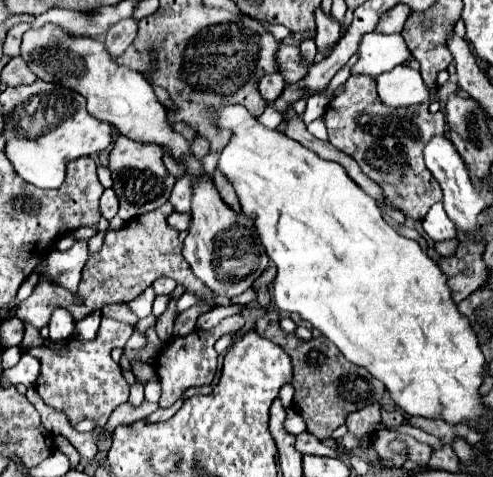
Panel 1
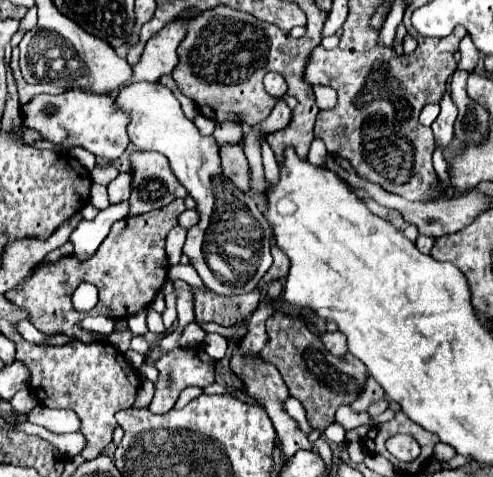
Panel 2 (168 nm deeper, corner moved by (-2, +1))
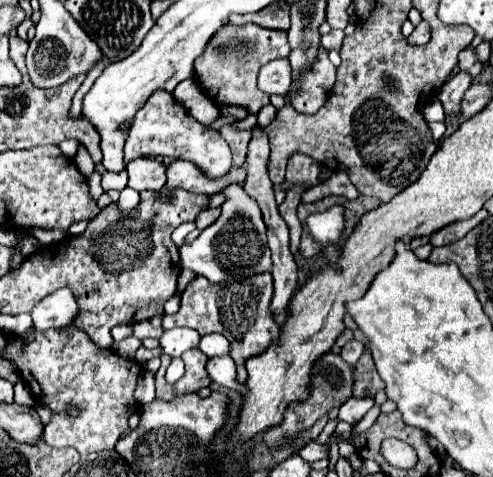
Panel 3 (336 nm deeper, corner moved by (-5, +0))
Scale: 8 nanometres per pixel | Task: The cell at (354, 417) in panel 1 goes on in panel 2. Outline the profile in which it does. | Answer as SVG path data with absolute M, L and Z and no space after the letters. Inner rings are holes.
M369 377L367 385L365 385L365 389L363 389L363 393L361 393L361 397L357 397L357 401L353 401L351 409L357 411L357 413L367 411L369 405L371 405L371 403L377 403L379 399L383 399L383 395L385 395L383 387L381 387L373 377Z

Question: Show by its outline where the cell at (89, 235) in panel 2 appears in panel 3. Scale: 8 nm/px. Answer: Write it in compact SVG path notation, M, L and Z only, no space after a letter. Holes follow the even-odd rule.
M124 188L122 192L120 192L120 200L118 200L118 206L124 210L124 212L132 212L136 206L138 206L138 202L140 202L140 196L138 196L138 192L134 190L134 188Z

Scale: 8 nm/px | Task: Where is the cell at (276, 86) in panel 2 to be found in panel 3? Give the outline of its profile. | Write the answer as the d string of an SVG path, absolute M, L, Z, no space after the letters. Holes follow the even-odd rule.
M278 58L260 68L258 76L258 88L262 92L270 94L280 94L284 96L288 92L288 86L292 84L292 70L288 58Z

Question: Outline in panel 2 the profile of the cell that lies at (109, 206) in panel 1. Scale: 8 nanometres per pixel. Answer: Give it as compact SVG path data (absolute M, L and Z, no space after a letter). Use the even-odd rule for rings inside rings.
M119 173L117 179L113 179L109 185L107 185L107 191L109 191L109 203L123 203L129 199L129 193L131 193L131 185L129 185L129 173Z

